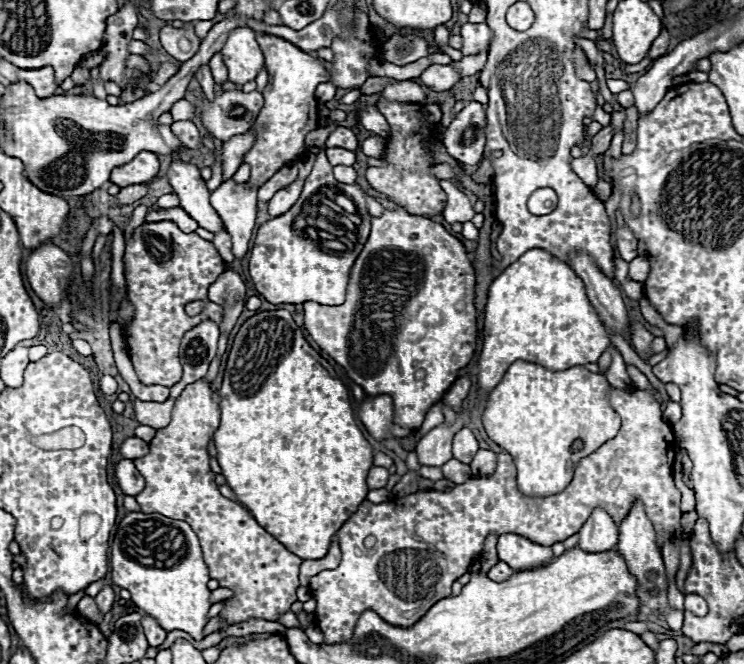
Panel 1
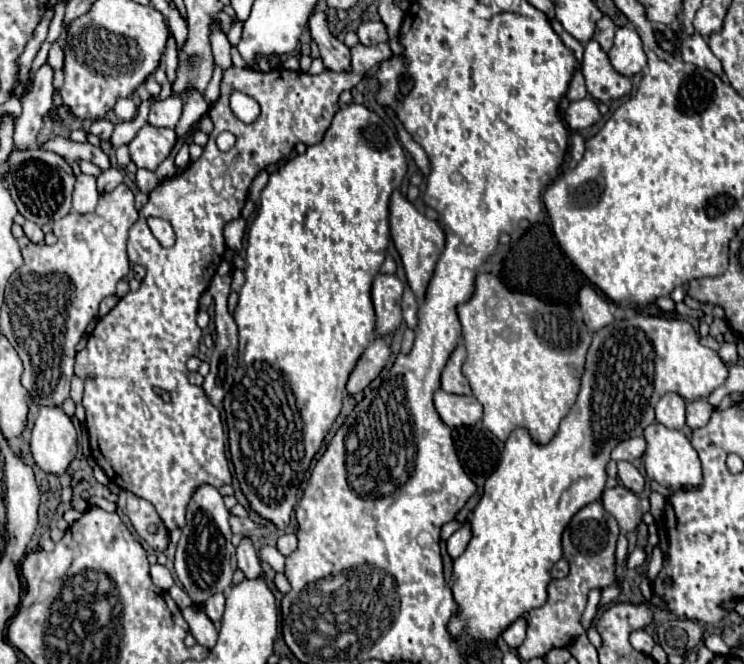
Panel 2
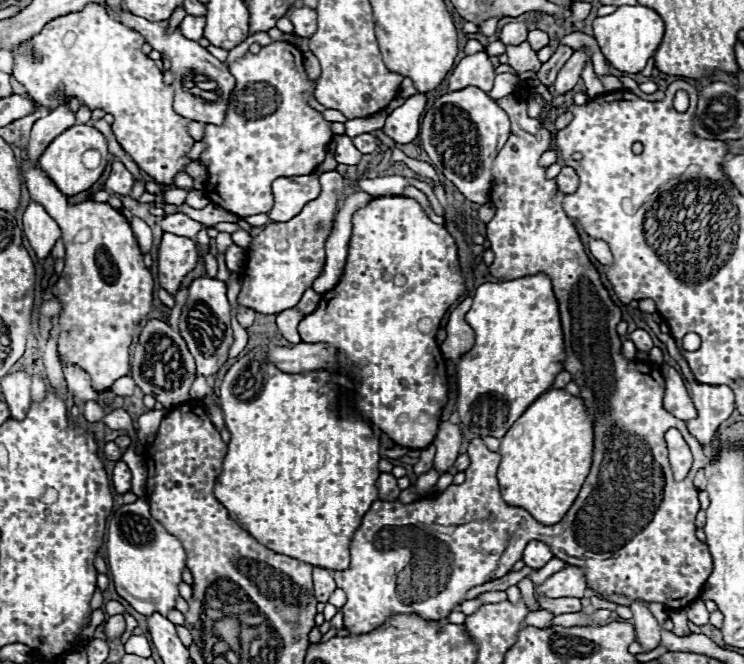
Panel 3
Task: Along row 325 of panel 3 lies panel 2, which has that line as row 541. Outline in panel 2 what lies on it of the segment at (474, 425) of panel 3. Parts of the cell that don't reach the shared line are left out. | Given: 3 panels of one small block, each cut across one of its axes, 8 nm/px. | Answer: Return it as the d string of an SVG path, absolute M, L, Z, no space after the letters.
M634 312L596 330L586 354L578 398L560 422L556 436L550 442L540 444L526 428L512 430L500 466L486 480L484 494L472 512L472 538L462 556L454 560L454 578L458 580L454 580L452 592L460 610L448 624L450 634L464 634L480 638L484 644L492 644L510 622L524 612L542 606L546 602L550 568L562 558L562 532L582 506L600 500L606 484L606 462L610 460L612 448L622 440L640 436L644 428L654 422L654 408L662 394L678 392L684 400L706 398L724 384L726 378L726 364L712 348L700 344L696 330L686 320Z

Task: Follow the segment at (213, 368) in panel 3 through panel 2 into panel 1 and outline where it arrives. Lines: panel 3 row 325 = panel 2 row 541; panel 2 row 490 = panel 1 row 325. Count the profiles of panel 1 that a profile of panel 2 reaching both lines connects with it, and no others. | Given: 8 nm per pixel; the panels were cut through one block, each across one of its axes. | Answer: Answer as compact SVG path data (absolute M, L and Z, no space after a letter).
M202 320L198 326L188 330L180 342L180 362L184 366L182 382L170 388L170 398L178 398L186 384L192 384L206 376L208 364L214 360L218 350L220 328L214 320Z

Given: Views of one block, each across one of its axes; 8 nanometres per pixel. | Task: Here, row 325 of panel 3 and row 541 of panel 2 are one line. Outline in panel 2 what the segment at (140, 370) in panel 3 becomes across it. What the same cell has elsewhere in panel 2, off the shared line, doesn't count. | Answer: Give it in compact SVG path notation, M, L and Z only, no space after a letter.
M120 490L118 504L126 504L124 514L130 518L130 522L134 524L138 534L154 550L164 550L168 546L168 530L164 528L154 506L148 500L144 500L144 498L128 492L128 490Z

